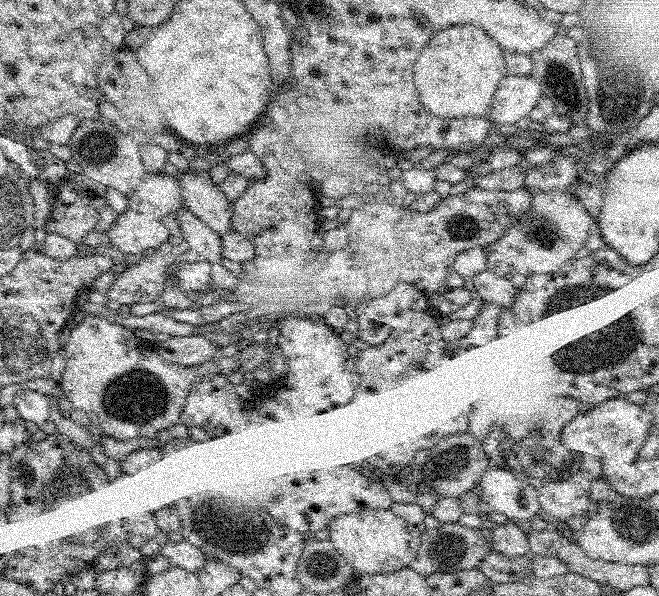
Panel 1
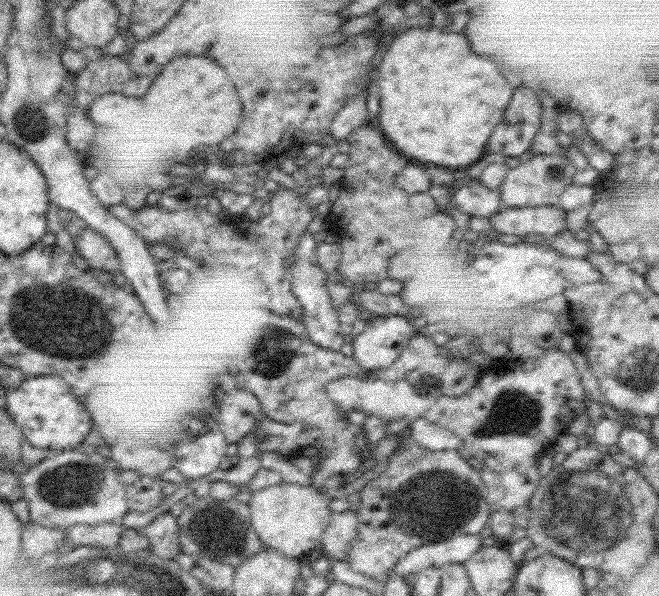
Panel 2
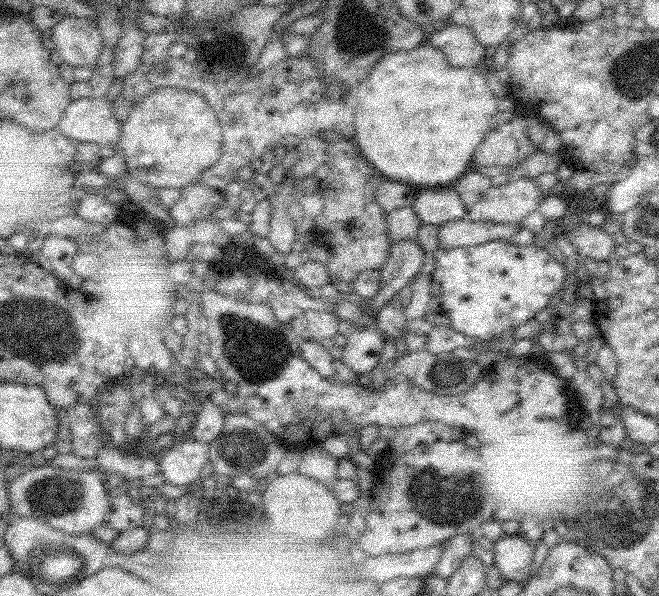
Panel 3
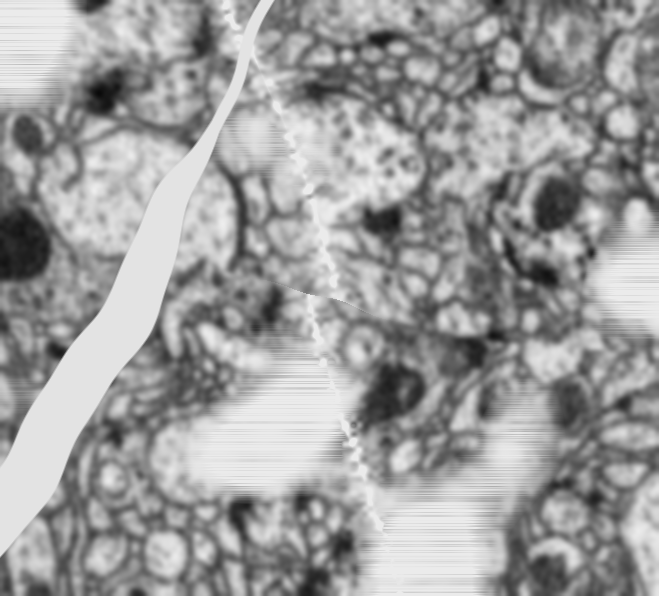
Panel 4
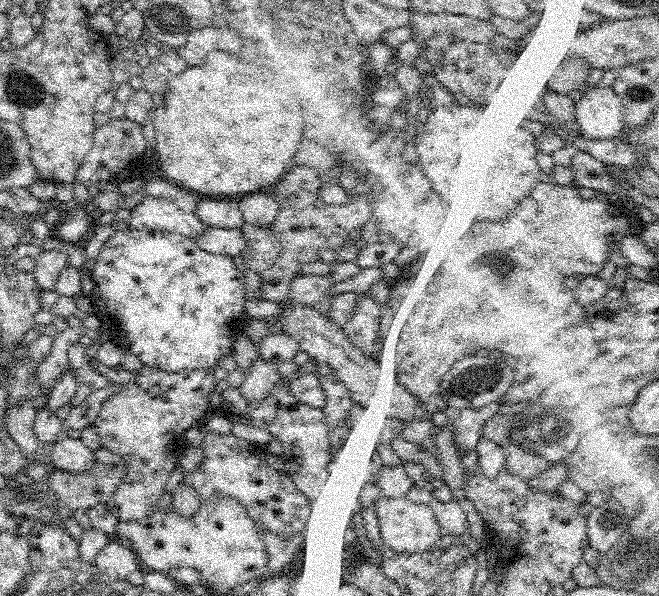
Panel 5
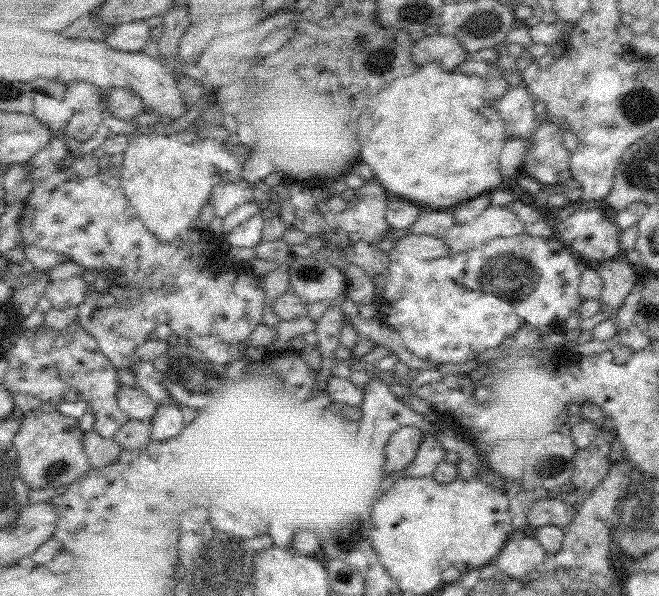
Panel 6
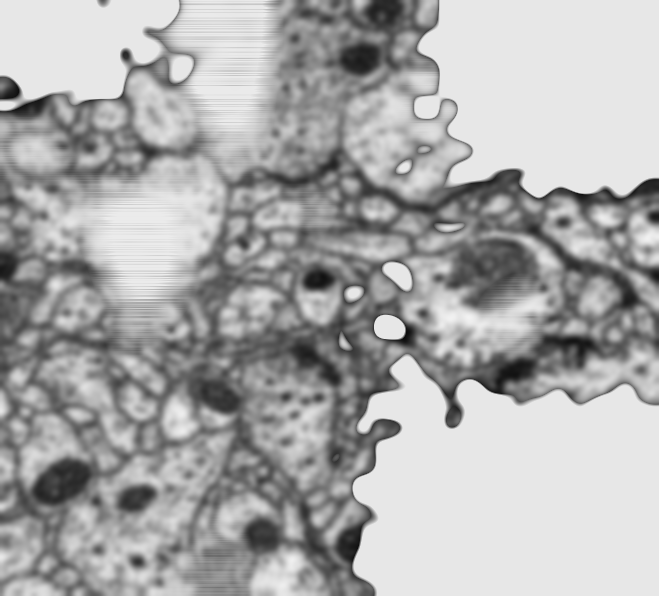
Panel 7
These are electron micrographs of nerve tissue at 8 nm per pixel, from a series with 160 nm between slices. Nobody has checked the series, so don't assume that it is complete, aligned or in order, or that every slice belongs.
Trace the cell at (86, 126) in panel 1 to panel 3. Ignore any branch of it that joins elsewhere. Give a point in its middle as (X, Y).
(507, 204)

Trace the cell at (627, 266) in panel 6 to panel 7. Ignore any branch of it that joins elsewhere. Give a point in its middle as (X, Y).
(601, 293)

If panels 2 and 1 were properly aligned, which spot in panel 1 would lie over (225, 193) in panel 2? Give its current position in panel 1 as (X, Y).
(429, 184)

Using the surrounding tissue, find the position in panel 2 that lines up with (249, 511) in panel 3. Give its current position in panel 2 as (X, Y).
(229, 521)

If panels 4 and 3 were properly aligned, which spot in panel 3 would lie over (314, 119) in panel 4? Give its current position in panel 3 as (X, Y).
(526, 269)

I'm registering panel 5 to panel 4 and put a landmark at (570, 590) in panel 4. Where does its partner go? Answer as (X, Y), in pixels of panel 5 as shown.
(628, 530)

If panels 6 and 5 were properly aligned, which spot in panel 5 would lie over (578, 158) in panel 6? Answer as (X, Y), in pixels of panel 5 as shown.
(84, 153)

